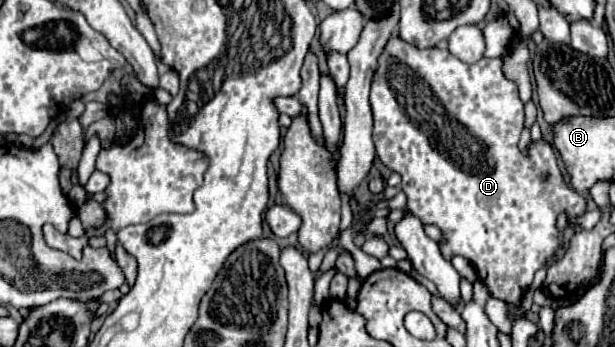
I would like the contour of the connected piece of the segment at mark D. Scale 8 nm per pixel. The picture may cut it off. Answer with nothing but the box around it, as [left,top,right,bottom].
[370,36,586,320]

